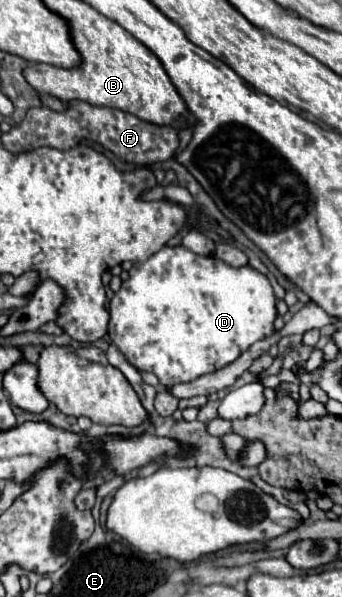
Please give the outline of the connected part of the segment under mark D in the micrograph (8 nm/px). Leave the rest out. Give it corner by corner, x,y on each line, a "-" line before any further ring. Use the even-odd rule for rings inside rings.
165,246
147,262
129,270
129,280
109,304
109,338
141,372
153,372
163,386
191,382
239,358
253,342
269,336
277,318
269,280
251,266
233,268
215,256
199,256
183,246

